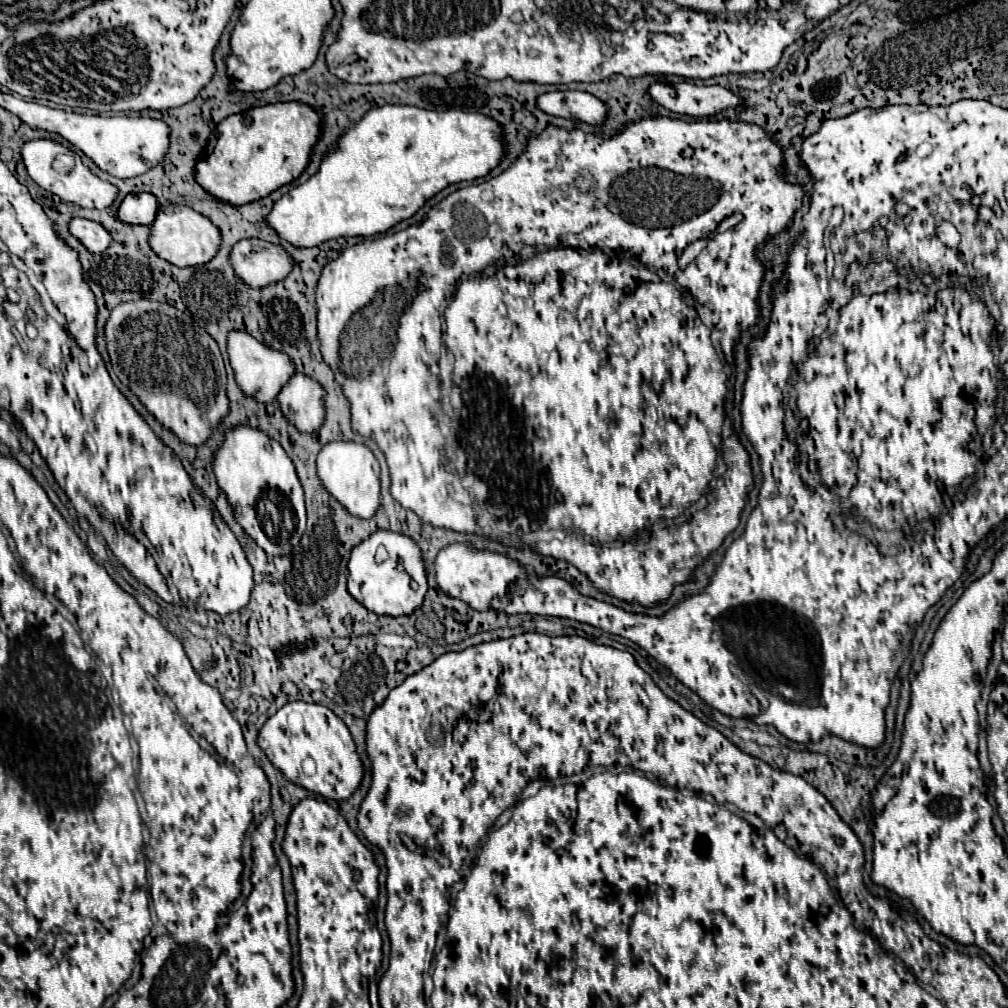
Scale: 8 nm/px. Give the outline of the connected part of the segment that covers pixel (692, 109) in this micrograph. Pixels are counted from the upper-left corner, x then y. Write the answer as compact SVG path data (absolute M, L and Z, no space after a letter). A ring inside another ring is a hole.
M654 82L648 88L648 94L654 102L662 104L670 112L688 114L688 116L710 116L728 106L738 106L742 100L720 88L720 86L698 86L690 82Z

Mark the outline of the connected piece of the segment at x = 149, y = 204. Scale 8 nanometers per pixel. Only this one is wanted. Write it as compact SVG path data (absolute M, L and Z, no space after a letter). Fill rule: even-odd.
M128 194L118 210L116 210L116 218L124 224L152 224L154 216L156 216L158 204L154 200L154 196L150 194Z

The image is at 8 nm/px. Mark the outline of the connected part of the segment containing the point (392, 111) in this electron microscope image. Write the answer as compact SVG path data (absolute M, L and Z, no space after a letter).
M414 106L374 108L366 112L360 122L344 130L344 134L336 140L334 150L324 156L314 176L274 202L274 208L266 216L266 224L294 248L314 248L340 236L368 238L384 234L398 222L414 216L426 200L436 196L446 186L486 176L498 166L500 156L500 128L488 116L458 110L430 112Z

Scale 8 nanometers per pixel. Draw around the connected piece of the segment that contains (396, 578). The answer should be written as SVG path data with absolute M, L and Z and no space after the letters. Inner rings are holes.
M378 530L368 540L360 542L352 548L348 560L348 592L354 600L358 600L364 608L378 616L410 616L416 608L422 606L422 598L428 590L426 570L422 562L422 554L414 540L402 534ZM384 544L388 550L388 560L384 564L376 564L374 554L378 546Z

